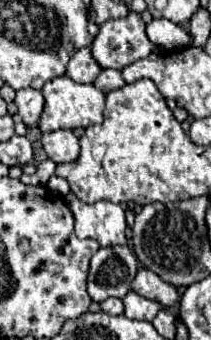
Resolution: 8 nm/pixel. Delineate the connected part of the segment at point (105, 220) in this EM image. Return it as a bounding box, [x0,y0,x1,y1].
[67,193,127,247]

